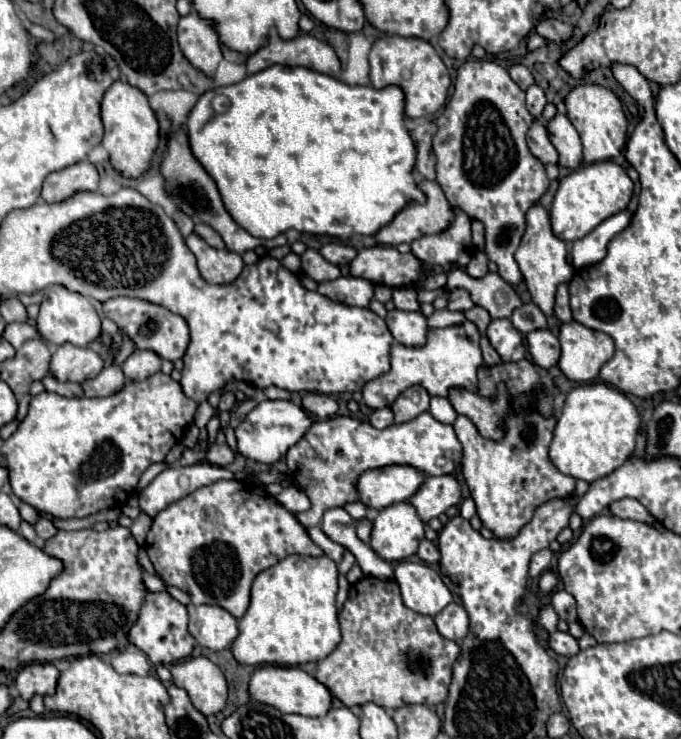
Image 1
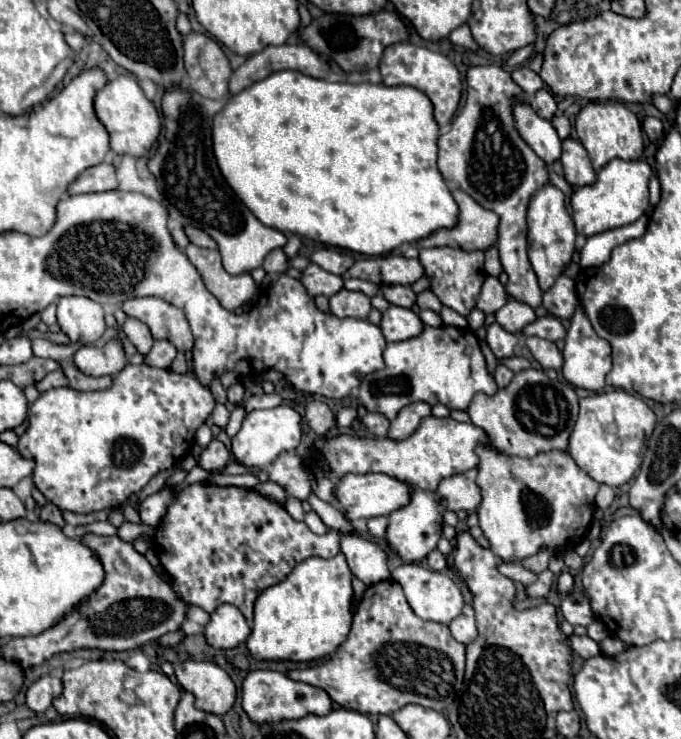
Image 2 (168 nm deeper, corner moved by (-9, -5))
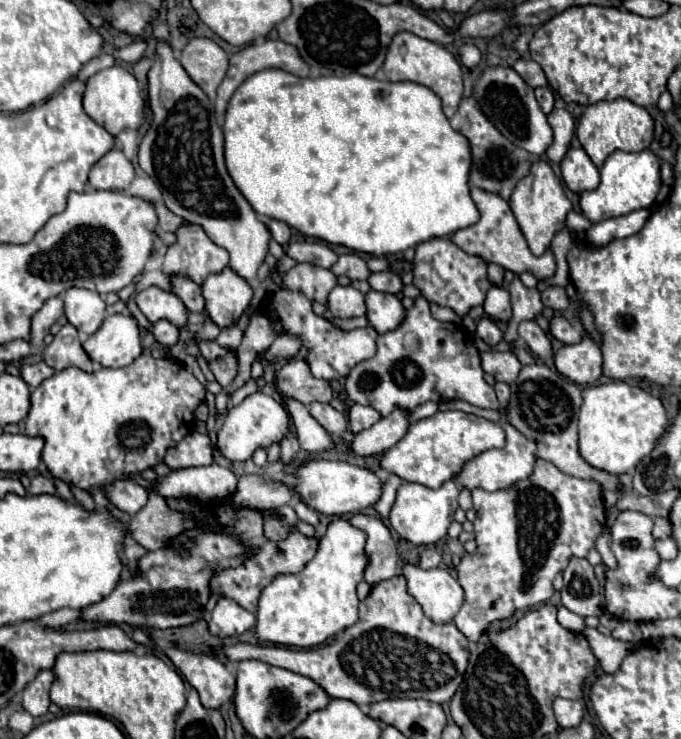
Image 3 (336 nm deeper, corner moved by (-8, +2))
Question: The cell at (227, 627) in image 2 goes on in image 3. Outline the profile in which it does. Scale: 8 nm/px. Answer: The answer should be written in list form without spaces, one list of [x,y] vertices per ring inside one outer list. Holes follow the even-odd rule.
[[[220,598],[212,610],[212,618],[208,622],[208,628],[214,636],[228,638],[228,636],[244,634],[254,624],[256,624],[256,616],[252,612],[244,610],[232,598]]]

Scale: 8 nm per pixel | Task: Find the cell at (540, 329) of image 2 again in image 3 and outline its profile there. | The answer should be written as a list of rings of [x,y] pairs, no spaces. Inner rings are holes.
[[[552,318],[550,334],[564,344],[578,344],[582,340],[582,330],[574,328],[566,318]]]

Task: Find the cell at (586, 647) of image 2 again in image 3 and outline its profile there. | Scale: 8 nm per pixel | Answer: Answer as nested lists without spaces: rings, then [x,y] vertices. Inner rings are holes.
[[[586,628],[584,636],[590,640],[594,656],[598,658],[602,670],[608,674],[614,674],[622,658],[634,648],[632,642],[620,642],[620,640],[614,640],[612,636],[602,636],[596,628]]]

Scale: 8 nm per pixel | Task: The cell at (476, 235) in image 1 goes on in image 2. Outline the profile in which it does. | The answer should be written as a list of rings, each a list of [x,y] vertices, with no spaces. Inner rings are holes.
[[[489,247],[485,251],[485,271],[487,275],[499,275],[503,269],[501,269],[501,263],[499,263],[499,253],[497,253],[497,247]]]

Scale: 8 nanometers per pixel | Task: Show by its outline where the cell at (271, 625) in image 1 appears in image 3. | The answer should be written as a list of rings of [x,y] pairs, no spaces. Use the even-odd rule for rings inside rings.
[[[338,518],[332,520],[326,534],[320,538],[316,556],[306,564],[306,568],[298,574],[276,576],[262,592],[258,614],[256,614],[256,638],[260,642],[284,644],[284,646],[298,646],[298,648],[312,648],[322,644],[326,638],[334,636],[336,632],[352,626],[358,622],[358,596],[356,586],[364,580],[364,570],[368,564],[366,552],[366,532],[352,526],[348,520]]]

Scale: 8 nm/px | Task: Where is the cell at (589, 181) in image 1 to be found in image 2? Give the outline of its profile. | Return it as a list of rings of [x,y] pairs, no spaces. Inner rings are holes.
[[[613,159],[603,169],[599,169],[595,183],[575,189],[571,197],[571,217],[575,221],[577,233],[583,237],[591,237],[639,219],[649,207],[649,175],[651,167],[645,161]]]

